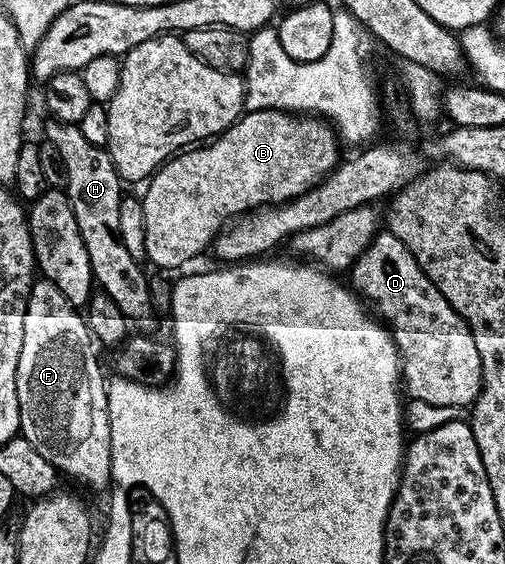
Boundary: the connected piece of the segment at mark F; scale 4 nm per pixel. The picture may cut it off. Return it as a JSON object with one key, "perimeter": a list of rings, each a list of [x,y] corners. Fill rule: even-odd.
{"perimeter":[[[43,277],[35,280],[23,317],[22,350],[16,374],[20,435],[46,461],[54,464],[57,472],[100,489],[107,488],[111,482],[112,454],[107,380],[102,375],[93,346],[94,338],[85,318],[66,301],[58,287]]]}

